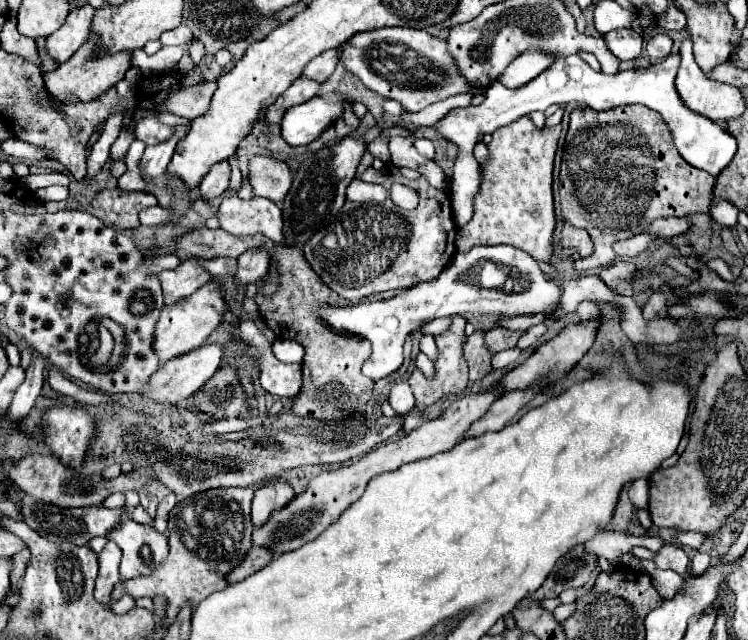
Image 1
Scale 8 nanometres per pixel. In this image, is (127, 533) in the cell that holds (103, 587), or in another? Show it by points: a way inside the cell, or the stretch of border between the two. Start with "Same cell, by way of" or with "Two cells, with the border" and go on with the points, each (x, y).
Two cells, with the border (109, 541), (115, 542), (122, 549), (123, 556), (120, 564), (120, 576), (122, 576), (122, 580), (124, 581)

